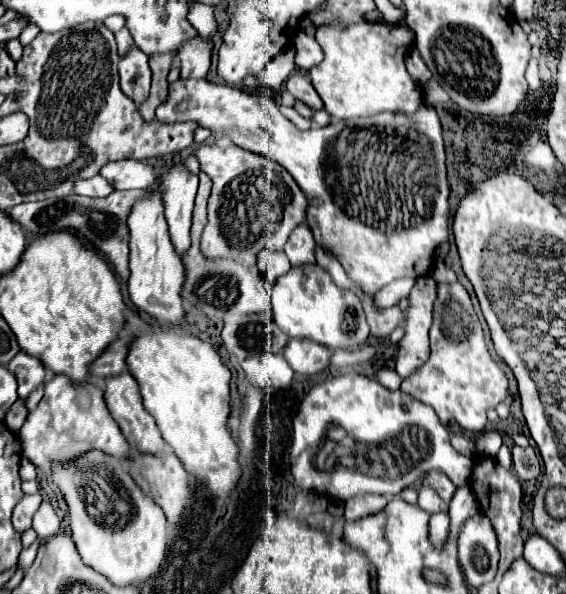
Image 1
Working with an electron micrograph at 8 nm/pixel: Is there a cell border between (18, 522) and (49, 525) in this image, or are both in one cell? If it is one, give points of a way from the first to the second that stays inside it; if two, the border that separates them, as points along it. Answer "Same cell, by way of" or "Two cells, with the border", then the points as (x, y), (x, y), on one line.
Two cells, with the border (32, 528), (33, 517), (35, 516), (35, 513), (39, 510), (39, 507), (41, 506), (43, 500)

